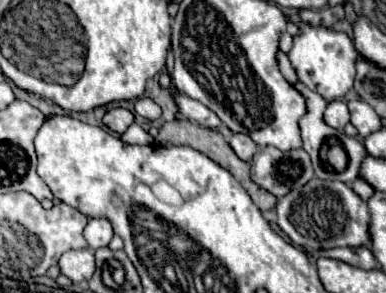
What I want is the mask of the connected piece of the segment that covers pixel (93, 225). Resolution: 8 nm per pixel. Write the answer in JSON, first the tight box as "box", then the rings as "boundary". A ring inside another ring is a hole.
{"box":[85,219,113,249],"boundary":[[[89,219],[85,227],[85,239],[91,249],[107,247],[109,241],[113,239],[113,227],[107,219]]]}

